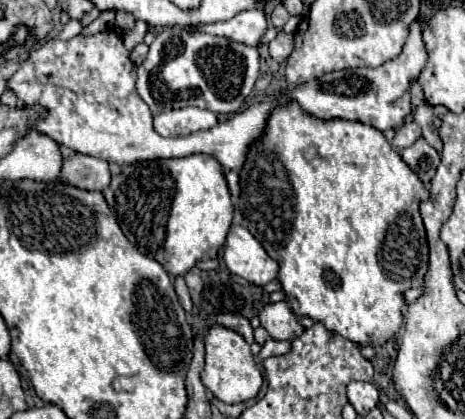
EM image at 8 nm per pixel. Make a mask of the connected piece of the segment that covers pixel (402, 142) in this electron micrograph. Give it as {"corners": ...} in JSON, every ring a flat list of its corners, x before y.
{"corners":[[406,119,404,125,396,129,396,137,392,139,392,147,394,147,396,151,402,151,402,149,410,147,420,135,422,135,422,133,420,133,420,129,418,129,418,123,412,121,412,119]]}

